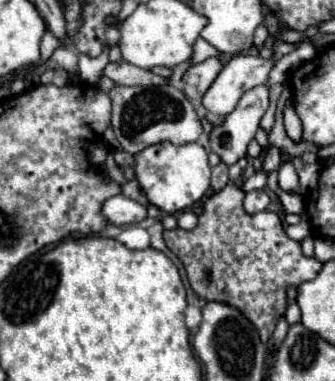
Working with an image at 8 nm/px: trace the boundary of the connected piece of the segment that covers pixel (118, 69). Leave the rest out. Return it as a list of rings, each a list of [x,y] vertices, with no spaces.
[[[125,61],[117,63],[107,63],[103,69],[103,77],[109,77],[115,85],[165,85],[165,77],[159,77],[147,69],[139,69],[135,65],[129,65]]]

